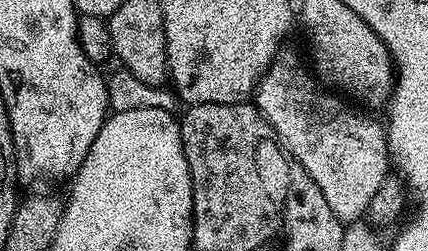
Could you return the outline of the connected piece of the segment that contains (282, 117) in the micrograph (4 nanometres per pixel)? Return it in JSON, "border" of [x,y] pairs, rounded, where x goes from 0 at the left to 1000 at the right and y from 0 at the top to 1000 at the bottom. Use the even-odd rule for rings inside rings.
{"border":[[[654,195],[629,275],[605,311],[591,414],[638,510],[652,578],[703,653],[703,669],[713,669],[741,749],[750,749],[750,781],[759,781],[769,829],[778,829],[778,861],[787,861],[804,892],[818,892],[855,857],[862,797],[881,781],[881,749],[890,749],[890,733],[909,701],[904,526],[888,474],[883,486],[881,474],[846,454],[834,426],[818,422],[820,406],[808,386],[790,390],[787,378],[771,375],[773,359],[750,335],[748,315],[724,275],[720,279],[699,251],[699,231],[685,203]]]}

